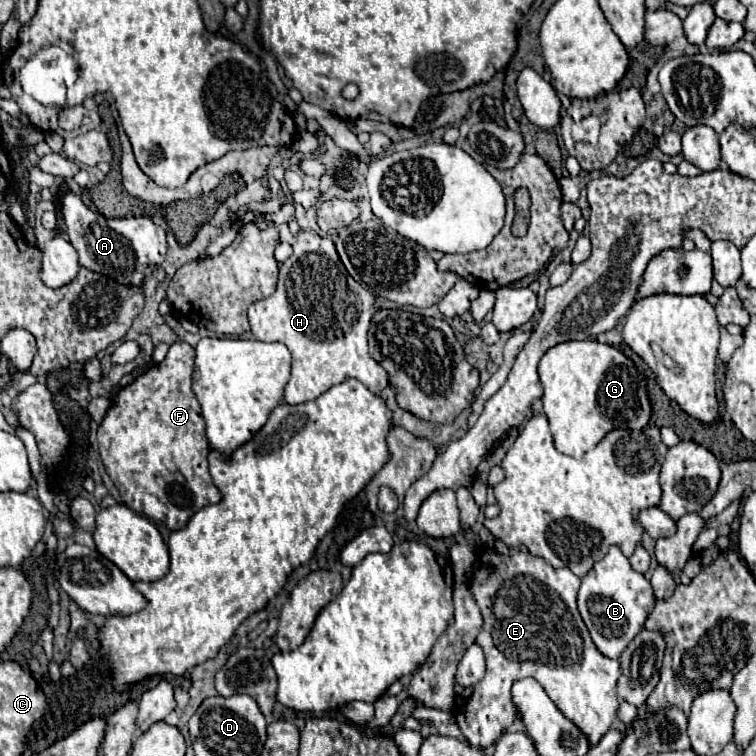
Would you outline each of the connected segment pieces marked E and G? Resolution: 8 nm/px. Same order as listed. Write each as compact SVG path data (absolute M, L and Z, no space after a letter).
M484 549L476 561L472 575L472 597L478 603L484 625L476 637L476 643L482 647L486 655L486 675L482 681L472 685L460 697L460 715L458 705L454 705L454 717L468 739L470 745L490 747L496 739L518 719L518 707L512 701L512 685L518 679L532 677L546 689L548 697L556 703L556 707L574 721L582 733L588 735L590 745L596 745L602 735L610 729L616 719L618 699L616 699L616 681L620 677L620 665L614 659L604 657L590 639L590 633L578 613L576 593L580 587L580 579L568 569L554 569L542 557L528 553L526 549L518 549L510 555L496 553L494 549Z
M566 341L548 349L538 365L544 389L542 403L550 421L550 431L558 451L570 457L582 457L612 429L642 429L650 419L650 401L638 387L638 371L634 363L618 349L598 341Z

